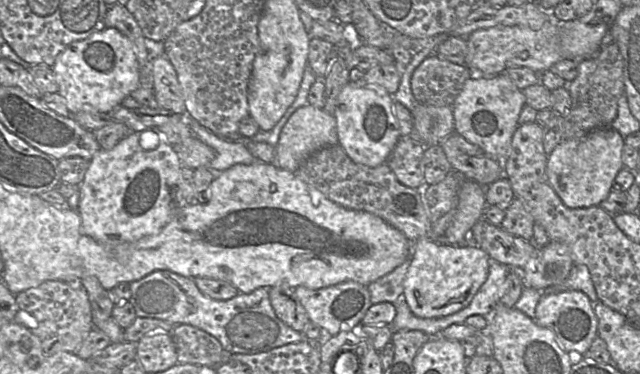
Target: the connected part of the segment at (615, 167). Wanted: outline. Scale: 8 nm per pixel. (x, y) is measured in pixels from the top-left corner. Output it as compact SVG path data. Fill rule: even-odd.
M612 127L595 129L580 138L564 139L548 155L546 174L551 187L569 208L599 206L612 190L614 179L623 168L624 138Z

